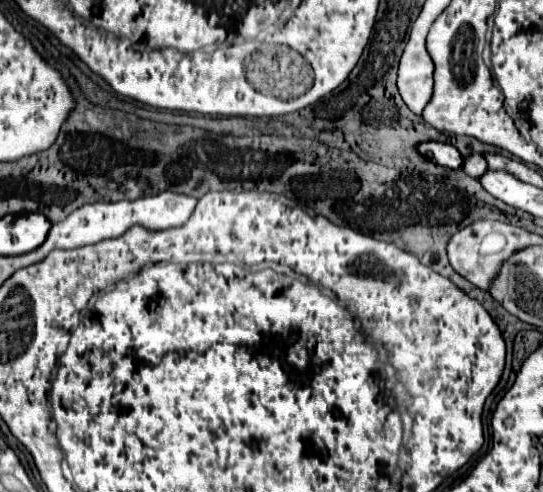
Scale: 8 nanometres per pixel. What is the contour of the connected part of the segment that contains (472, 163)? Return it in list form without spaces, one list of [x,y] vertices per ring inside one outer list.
[[[481,154],[469,156],[469,158],[465,158],[463,172],[467,172],[471,178],[477,178],[477,180],[479,180],[479,178],[487,172],[487,160],[481,158]]]

